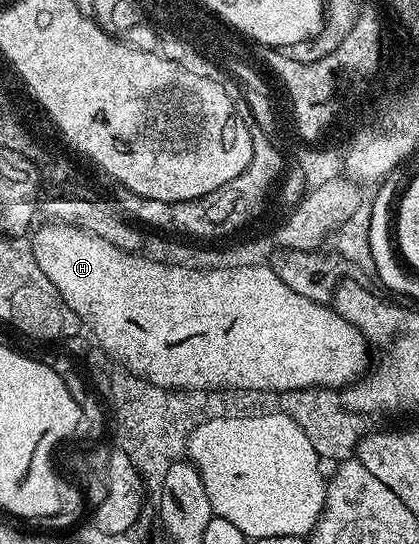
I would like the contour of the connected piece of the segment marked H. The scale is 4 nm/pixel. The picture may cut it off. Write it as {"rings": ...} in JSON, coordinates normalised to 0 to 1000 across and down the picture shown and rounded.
{"rings":[[[107,410],[107,419],[84,421],[86,436],[74,436],[76,465],[100,489],[100,504],[138,526],[138,537],[155,537],[169,566],[181,566],[186,579],[200,581],[203,597],[220,596],[232,612],[227,631],[263,651],[272,651],[282,665],[301,673],[327,675],[327,682],[358,688],[360,695],[465,711],[532,711],[556,708],[589,713],[663,713],[671,721],[721,717],[723,713],[828,715],[881,682],[878,647],[883,634],[871,625],[862,605],[838,596],[821,581],[809,581],[783,559],[761,559],[740,548],[721,548],[721,540],[702,540],[663,504],[637,483],[616,489],[558,489],[556,493],[446,493],[394,485],[389,478],[356,478],[351,469],[317,467],[282,460],[282,452],[263,452],[253,438],[234,438],[205,423],[181,419],[172,412]]]}

